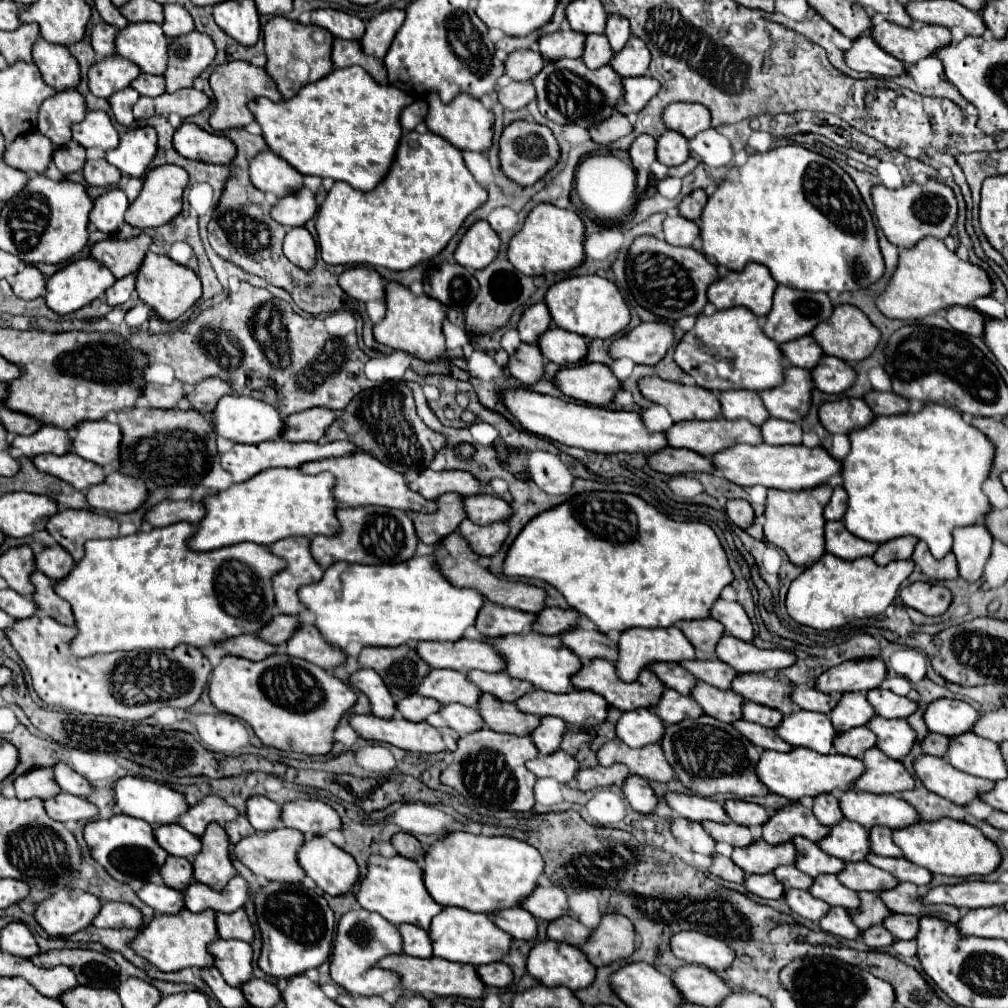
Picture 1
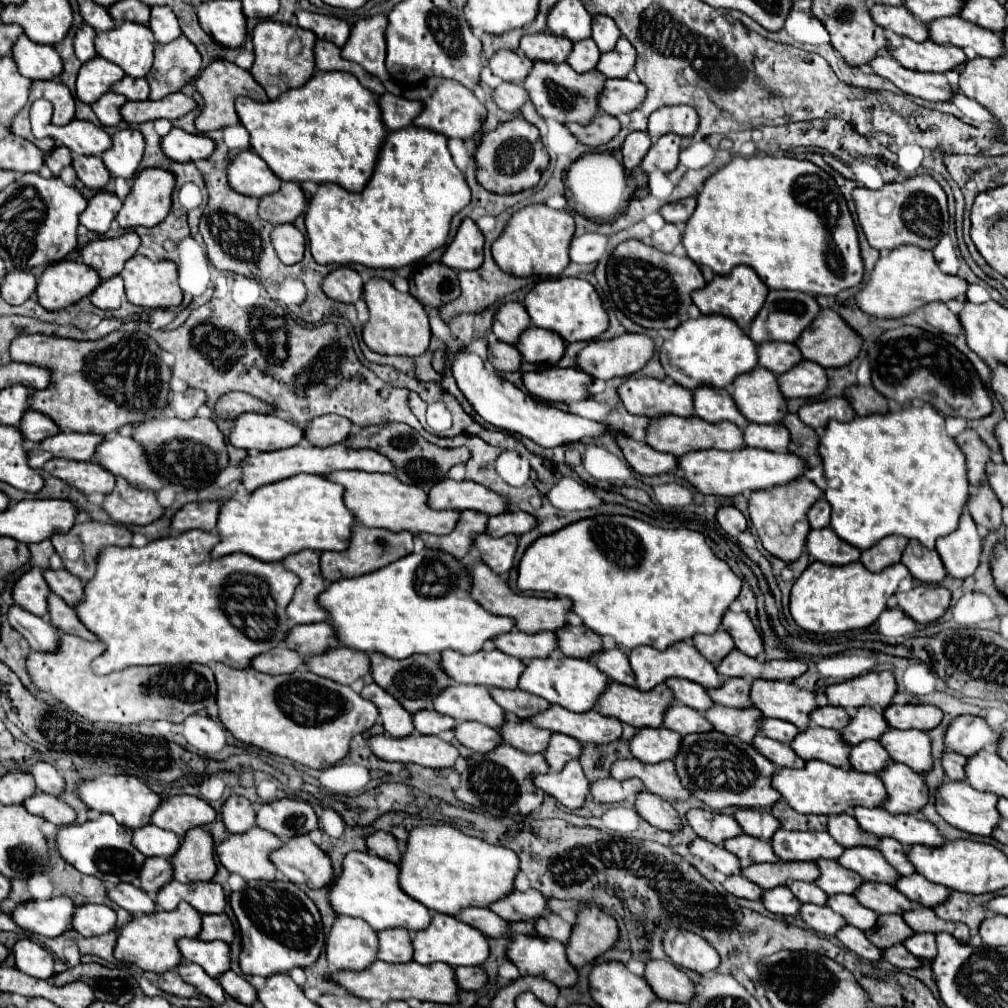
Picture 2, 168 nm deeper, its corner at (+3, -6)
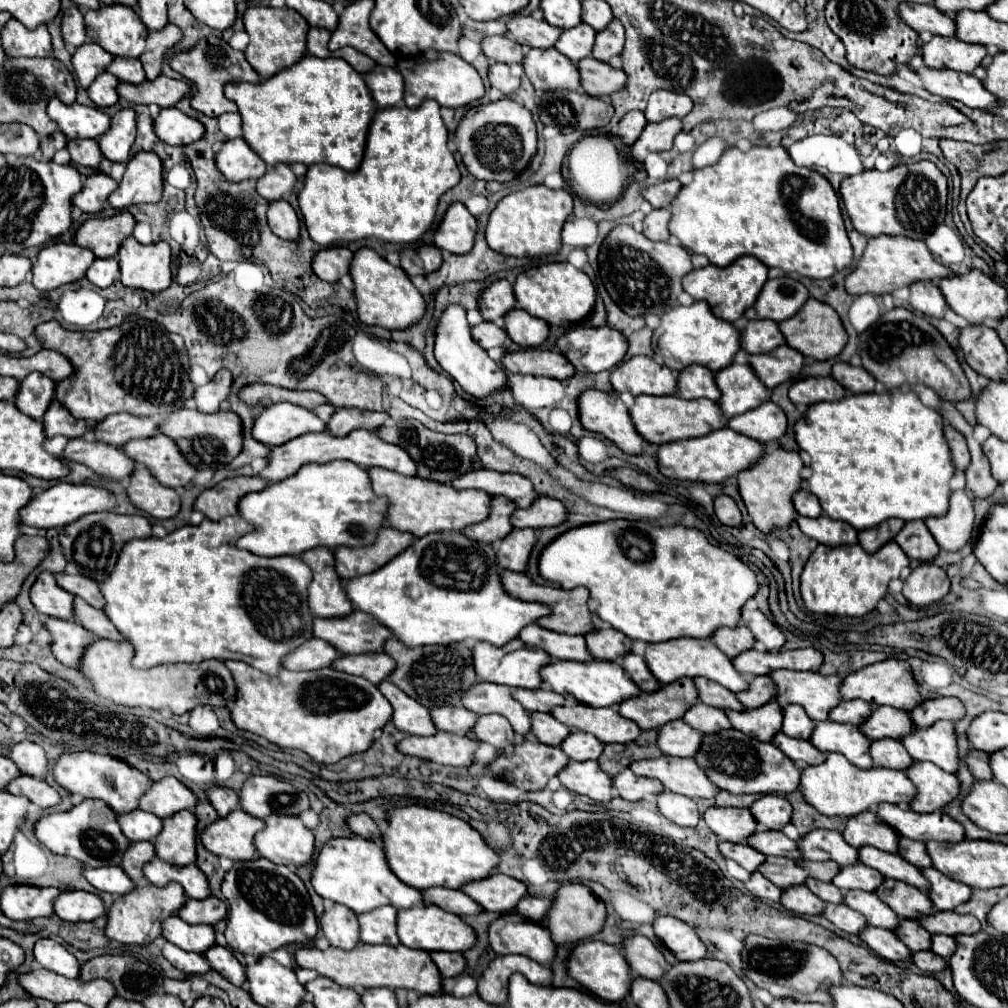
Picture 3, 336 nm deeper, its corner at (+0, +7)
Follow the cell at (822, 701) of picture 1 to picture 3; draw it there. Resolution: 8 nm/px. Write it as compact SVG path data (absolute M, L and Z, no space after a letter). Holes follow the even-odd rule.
M841 701L837 707L829 711L829 719L837 723L859 725L871 713L871 709L873 707L865 701Z

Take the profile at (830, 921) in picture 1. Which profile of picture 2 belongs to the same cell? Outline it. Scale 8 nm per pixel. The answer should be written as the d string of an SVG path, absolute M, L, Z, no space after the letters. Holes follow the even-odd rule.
M854 926L842 928L842 930L836 934L836 938L838 938L848 950L856 952L856 954L858 954L860 958L864 958L864 960L878 962L878 960L882 958L882 950L880 950L878 946L874 946L874 944L866 938L866 934L864 934L862 930L854 928Z

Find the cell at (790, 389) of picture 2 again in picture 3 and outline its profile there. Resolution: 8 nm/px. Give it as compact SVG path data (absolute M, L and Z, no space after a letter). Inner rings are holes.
M783 345L783 349L775 349L767 355L751 355L749 365L769 389L775 389L777 385L801 375L805 357L797 349Z

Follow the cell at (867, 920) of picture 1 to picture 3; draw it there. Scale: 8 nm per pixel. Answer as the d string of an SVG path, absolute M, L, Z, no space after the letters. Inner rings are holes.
M901 919L897 929L893 931L897 935L899 941L903 941L911 951L917 949L931 949L929 941L931 941L931 933L927 929L923 929L917 921L911 919Z

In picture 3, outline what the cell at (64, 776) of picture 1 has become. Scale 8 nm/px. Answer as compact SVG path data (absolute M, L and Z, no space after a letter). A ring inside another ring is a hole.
M21 741L21 743L13 745L9 757L17 763L21 773L37 777L37 779L45 779L49 761L47 761L47 755L41 745L31 743L31 741Z

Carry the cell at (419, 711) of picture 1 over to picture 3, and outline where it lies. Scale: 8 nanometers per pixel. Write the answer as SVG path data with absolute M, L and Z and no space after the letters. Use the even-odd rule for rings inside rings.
M443 705L443 707L433 707L431 709L431 719L439 731L449 731L449 733L465 733L475 725L475 713L463 707L453 707L453 705Z

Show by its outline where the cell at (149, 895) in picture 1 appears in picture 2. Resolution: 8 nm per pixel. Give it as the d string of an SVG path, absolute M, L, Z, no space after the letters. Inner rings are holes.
M118 884L114 890L108 890L108 898L130 914L150 914L154 912L154 900L140 888L132 884Z

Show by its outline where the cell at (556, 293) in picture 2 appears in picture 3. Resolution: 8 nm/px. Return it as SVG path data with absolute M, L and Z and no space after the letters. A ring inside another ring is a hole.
M545 263L525 269L517 275L513 289L517 297L517 307L523 307L533 317L545 319L549 325L559 325L565 321L579 323L587 319L597 299L597 291L591 279L583 271L575 269L571 263Z

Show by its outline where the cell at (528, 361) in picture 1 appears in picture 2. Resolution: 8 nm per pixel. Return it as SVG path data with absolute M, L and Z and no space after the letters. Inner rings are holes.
M496 342L488 346L488 362L494 370L502 372L518 372L520 370L520 352L512 344Z

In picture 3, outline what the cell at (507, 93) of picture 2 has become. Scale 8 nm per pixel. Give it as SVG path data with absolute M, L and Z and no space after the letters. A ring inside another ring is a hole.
M493 63L489 67L489 81L491 81L491 87L499 89L503 95L515 93L519 89L519 85L521 85L521 79L513 77L505 63Z

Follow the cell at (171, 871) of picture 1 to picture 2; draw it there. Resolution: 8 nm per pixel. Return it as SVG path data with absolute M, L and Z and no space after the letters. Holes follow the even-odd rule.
M148 858L144 864L142 864L142 874L138 874L138 882L140 882L140 888L150 896L150 898L156 898L158 890L170 882L174 876L172 876L172 866L166 858Z

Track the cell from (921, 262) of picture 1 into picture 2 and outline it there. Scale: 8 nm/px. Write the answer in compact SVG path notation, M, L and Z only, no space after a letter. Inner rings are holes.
M898 246L888 254L882 254L870 274L870 280L864 284L862 292L856 294L856 304L870 316L876 318L900 318L910 312L920 310L930 302L946 302L956 296L964 296L968 282L940 272L930 250L918 246Z

